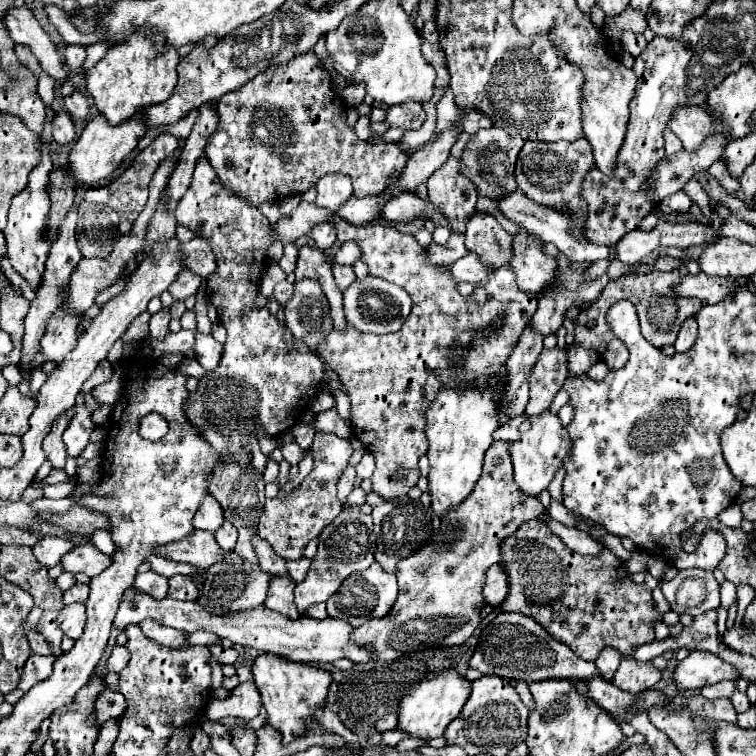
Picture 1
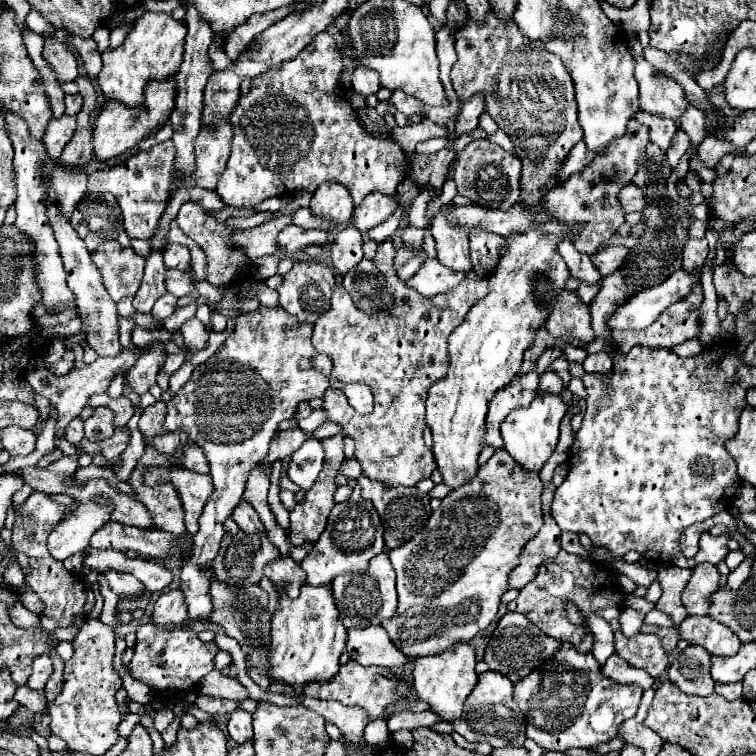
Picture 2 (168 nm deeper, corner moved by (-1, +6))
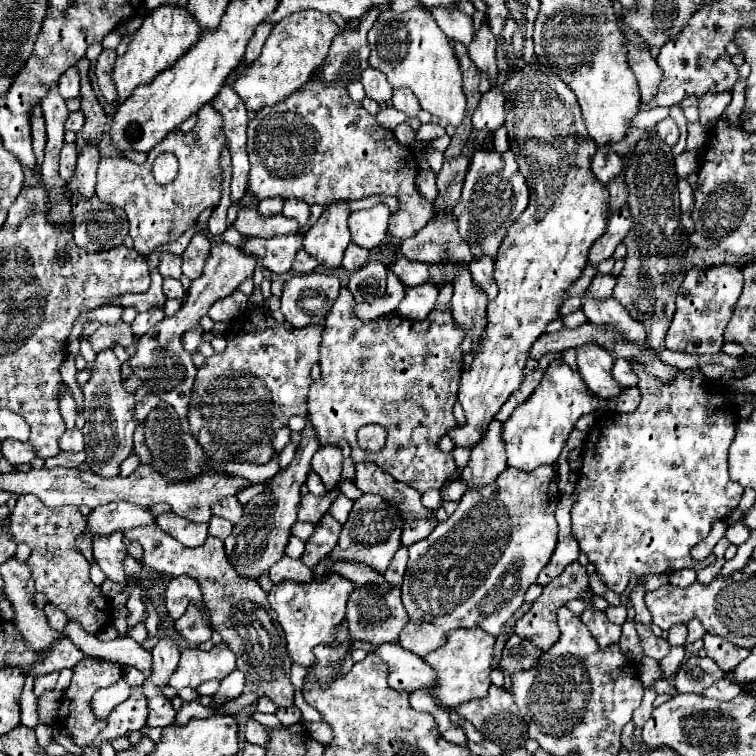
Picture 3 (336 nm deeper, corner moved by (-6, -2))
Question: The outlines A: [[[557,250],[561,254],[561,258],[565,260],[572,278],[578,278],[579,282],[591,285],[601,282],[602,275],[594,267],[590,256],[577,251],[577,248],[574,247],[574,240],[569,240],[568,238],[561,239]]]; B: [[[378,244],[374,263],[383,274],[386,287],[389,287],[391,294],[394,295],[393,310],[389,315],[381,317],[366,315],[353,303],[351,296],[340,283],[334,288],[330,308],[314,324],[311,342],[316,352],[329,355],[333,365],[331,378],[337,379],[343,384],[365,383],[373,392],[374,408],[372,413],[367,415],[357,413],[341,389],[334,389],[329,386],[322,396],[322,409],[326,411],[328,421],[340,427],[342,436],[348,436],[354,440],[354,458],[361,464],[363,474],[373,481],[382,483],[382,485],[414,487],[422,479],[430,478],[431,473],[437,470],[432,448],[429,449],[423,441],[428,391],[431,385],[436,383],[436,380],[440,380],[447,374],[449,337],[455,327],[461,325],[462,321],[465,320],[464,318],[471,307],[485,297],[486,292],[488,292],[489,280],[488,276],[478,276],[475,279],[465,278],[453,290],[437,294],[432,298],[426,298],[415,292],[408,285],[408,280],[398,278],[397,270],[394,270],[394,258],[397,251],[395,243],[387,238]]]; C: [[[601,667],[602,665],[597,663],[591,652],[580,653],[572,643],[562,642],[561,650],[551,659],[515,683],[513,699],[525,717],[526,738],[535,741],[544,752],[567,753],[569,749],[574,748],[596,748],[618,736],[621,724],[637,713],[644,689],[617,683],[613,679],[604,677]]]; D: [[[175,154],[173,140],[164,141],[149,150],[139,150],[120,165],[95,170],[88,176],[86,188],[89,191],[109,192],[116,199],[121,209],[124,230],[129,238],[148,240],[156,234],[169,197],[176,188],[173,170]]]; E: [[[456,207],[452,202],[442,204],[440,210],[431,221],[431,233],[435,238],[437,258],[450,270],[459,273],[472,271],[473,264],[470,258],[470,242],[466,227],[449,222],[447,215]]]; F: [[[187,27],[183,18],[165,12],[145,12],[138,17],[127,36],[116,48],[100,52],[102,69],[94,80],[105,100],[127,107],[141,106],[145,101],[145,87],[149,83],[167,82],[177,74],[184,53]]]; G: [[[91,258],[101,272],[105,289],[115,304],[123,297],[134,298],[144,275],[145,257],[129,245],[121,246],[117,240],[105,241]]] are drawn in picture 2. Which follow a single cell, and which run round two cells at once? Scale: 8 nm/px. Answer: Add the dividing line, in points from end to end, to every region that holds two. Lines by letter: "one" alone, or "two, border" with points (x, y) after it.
A: one
B: one
C: one
D: one
E: one
F: one
G: one

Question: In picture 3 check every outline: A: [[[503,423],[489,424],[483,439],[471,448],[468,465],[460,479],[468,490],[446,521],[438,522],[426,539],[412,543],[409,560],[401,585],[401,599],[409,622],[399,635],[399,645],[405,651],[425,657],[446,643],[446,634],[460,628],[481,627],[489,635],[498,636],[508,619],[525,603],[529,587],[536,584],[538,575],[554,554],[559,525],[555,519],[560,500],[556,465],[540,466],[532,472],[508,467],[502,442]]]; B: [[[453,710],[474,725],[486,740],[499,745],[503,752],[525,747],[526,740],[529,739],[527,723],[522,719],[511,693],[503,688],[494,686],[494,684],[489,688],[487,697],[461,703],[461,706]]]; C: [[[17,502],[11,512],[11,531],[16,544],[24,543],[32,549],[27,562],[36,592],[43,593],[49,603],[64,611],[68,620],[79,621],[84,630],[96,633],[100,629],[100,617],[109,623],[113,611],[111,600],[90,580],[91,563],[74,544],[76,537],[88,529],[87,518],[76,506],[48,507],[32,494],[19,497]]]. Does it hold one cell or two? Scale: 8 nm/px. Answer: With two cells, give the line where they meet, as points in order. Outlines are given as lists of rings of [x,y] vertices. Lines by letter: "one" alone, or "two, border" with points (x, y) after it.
A: two, border (507, 467), (489, 484), (468, 490)
B: one
C: one

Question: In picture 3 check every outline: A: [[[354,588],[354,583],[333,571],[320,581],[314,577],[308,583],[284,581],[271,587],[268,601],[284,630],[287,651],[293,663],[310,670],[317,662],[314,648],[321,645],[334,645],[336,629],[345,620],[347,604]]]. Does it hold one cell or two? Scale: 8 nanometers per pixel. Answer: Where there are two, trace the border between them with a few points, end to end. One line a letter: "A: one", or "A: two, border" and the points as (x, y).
A: one

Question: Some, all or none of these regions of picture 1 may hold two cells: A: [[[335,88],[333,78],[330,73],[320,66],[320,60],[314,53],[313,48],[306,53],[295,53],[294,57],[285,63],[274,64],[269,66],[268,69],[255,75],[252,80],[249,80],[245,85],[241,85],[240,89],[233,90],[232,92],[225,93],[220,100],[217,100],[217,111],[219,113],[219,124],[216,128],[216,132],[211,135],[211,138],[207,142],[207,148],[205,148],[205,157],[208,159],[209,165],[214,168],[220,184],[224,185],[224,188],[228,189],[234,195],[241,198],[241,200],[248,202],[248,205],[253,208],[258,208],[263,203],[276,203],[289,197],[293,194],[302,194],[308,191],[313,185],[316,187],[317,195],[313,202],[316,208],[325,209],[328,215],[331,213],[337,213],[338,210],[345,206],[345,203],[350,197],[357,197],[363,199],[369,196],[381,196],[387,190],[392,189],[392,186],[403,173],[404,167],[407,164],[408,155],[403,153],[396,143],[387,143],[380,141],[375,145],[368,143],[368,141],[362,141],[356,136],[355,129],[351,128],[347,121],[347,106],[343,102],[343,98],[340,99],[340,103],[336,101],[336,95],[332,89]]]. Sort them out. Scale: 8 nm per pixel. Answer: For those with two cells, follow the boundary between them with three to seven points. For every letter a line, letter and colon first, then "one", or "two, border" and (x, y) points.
A: two, border (315, 185), (327, 174), (334, 172), (342, 173), (351, 181), (353, 195)

